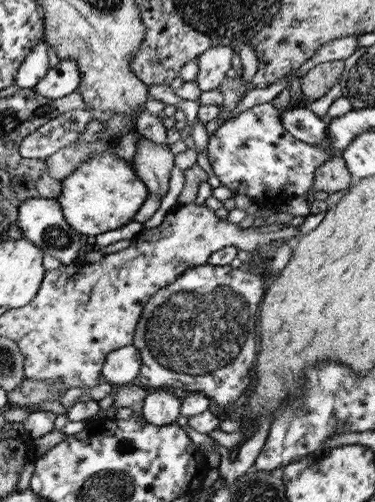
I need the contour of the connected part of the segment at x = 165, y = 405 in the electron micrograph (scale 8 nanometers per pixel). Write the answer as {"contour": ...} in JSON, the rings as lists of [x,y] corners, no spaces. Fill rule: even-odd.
{"contour":[[[150,389],[144,399],[142,416],[148,422],[158,427],[172,425],[180,417],[181,400],[172,390]]]}

